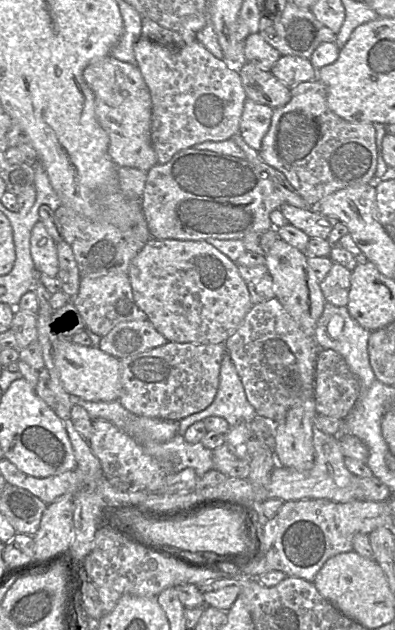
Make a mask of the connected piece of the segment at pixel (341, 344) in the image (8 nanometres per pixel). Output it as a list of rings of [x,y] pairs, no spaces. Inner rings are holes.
[[[326,303],[324,311],[316,324],[315,340],[320,350],[334,350],[339,353],[351,371],[356,375],[361,386],[361,396],[376,380],[370,365],[368,354],[368,340],[371,332],[361,327],[349,314],[346,307],[336,307]]]

